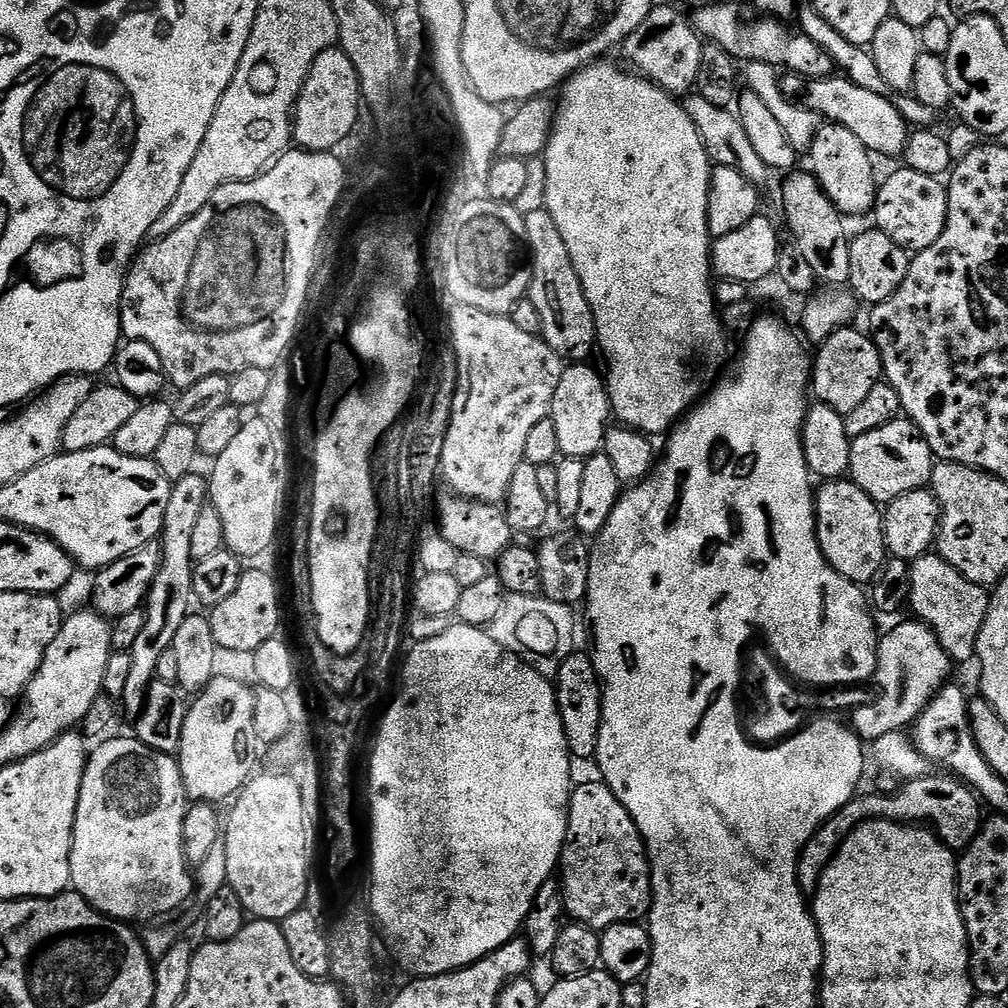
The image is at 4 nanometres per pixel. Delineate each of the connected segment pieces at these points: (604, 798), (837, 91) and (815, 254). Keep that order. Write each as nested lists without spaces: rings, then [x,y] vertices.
[[[597,782],[597,784],[580,784],[573,787],[568,798],[568,835],[564,842],[564,850],[560,854],[558,865],[558,883],[562,889],[562,899],[564,901],[564,911],[575,923],[584,924],[588,928],[603,930],[611,924],[626,924],[636,922],[647,913],[652,902],[652,873],[648,871],[648,853],[644,851],[644,840],[640,836],[638,826],[630,818],[626,806],[618,802],[618,798],[607,784]]]
[[[825,78],[811,81],[807,85],[806,107],[811,112],[820,113],[825,121],[846,126],[846,130],[856,135],[868,147],[869,152],[877,157],[899,157],[908,141],[910,125],[902,118],[895,103],[882,98],[882,94],[874,94],[871,90],[862,90],[862,86],[854,86],[847,78],[836,79]]]
[[[795,171],[787,175],[786,182],[782,186],[782,206],[784,216],[791,234],[794,236],[792,241],[793,247],[797,252],[803,255],[814,274],[821,283],[831,287],[843,287],[848,284],[850,276],[850,250],[851,237],[846,229],[843,215],[837,211],[833,204],[828,200],[824,191],[821,190],[820,184],[815,176],[809,171]]]

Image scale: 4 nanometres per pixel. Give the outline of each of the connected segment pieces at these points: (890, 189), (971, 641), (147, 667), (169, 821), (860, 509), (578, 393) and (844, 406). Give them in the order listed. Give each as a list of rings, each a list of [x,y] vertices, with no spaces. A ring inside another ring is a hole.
[[[903,166],[897,168],[897,172],[890,173],[885,180],[883,177],[882,183],[877,187],[874,209],[875,227],[908,253],[915,254],[934,246],[934,242],[942,238],[942,230],[946,226],[948,217],[948,189],[937,177],[930,174],[918,174],[918,170],[910,170]]]
[[[925,554],[910,564],[910,590],[908,591],[907,607],[912,608],[911,614],[917,621],[923,621],[932,628],[938,638],[938,642],[944,648],[952,662],[964,664],[976,660],[976,643],[982,626],[988,621],[988,602],[990,592],[983,584],[970,582],[950,562],[946,562],[939,554]]]
[[[193,474],[183,476],[175,481],[170,490],[170,502],[166,502],[166,518],[162,522],[162,530],[158,537],[160,541],[160,565],[158,574],[154,574],[154,582],[148,591],[148,598],[142,607],[144,621],[142,631],[132,647],[130,658],[130,674],[126,677],[126,688],[122,697],[122,708],[132,715],[139,717],[144,709],[148,687],[156,679],[158,658],[171,649],[174,634],[182,626],[182,622],[190,615],[194,597],[192,595],[192,566],[193,558],[190,554],[194,525],[198,522],[198,514],[209,507],[208,482],[202,475]]]
[[[120,736],[117,740],[105,739],[100,742],[105,744],[91,749],[88,765],[84,768],[72,831],[71,887],[90,907],[112,920],[156,922],[171,917],[168,916],[171,912],[178,911],[194,896],[194,872],[184,857],[182,830],[190,797],[175,755],[154,750],[141,740],[128,736]]]
[[[848,478],[821,483],[815,498],[816,537],[826,562],[830,562],[830,566],[838,570],[842,578],[861,586],[871,585],[886,563],[881,505]]]
[[[569,363],[564,369],[562,378],[558,382],[558,390],[554,390],[554,402],[550,419],[554,422],[554,430],[558,433],[558,446],[565,457],[587,458],[596,455],[604,446],[604,435],[607,434],[612,412],[612,403],[608,400],[608,390],[606,380],[603,375],[600,376],[588,364]]]
[[[856,326],[840,328],[830,338],[826,338],[815,349],[812,360],[812,374],[810,377],[810,392],[819,403],[830,406],[842,417],[851,417],[851,412],[856,412],[872,396],[872,391],[876,388],[876,383],[881,383],[884,375],[884,367],[880,361],[880,355],[876,349],[876,343],[872,341],[871,335],[867,331],[859,332]]]

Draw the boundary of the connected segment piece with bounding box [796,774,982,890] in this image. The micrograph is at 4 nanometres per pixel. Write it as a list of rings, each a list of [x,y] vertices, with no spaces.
[[[927,774],[901,783],[895,790],[887,794],[873,794],[863,796],[857,794],[852,797],[846,806],[842,806],[829,818],[814,835],[808,839],[806,846],[800,851],[800,861],[796,864],[796,877],[801,889],[812,890],[820,882],[820,873],[827,868],[836,849],[844,842],[844,837],[849,836],[852,830],[869,820],[895,820],[902,824],[915,825],[923,822],[930,826],[949,848],[963,850],[971,844],[972,840],[980,833],[982,815],[980,816],[981,801],[975,792],[963,780],[952,774],[934,776]]]

